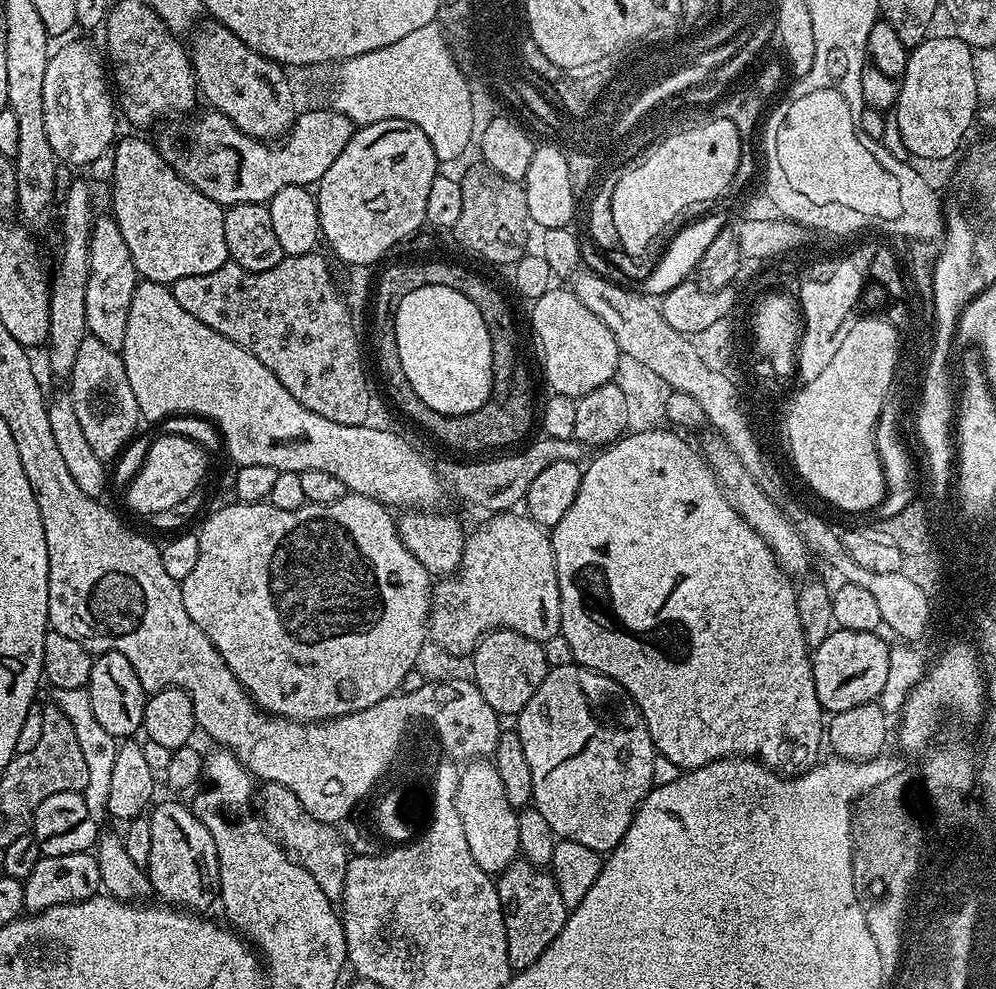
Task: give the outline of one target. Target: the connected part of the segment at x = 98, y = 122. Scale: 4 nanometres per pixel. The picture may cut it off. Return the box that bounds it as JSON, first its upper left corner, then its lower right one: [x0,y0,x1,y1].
[42,42,118,166]

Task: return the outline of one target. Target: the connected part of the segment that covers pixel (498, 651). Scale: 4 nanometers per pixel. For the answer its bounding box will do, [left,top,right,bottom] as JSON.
[470,628,550,718]

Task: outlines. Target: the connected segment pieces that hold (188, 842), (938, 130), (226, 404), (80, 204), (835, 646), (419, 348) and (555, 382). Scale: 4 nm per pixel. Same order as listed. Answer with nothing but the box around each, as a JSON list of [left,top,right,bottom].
[[148,802,220,912],[894,34,976,160],[122,279,442,510],[48,182,94,379],[811,628,890,713],[396,287,492,415],[531,286,622,398]]

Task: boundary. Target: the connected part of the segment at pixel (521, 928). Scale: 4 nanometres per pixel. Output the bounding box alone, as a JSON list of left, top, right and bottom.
[496,858,570,970]

